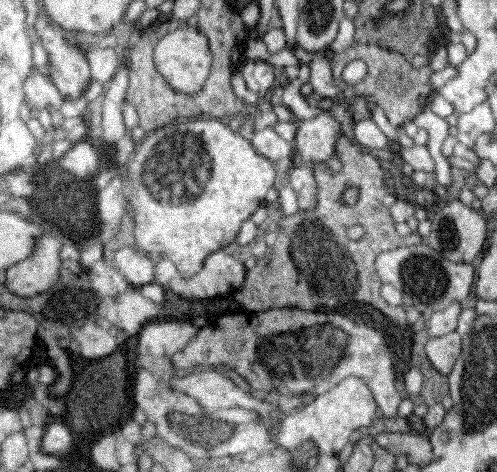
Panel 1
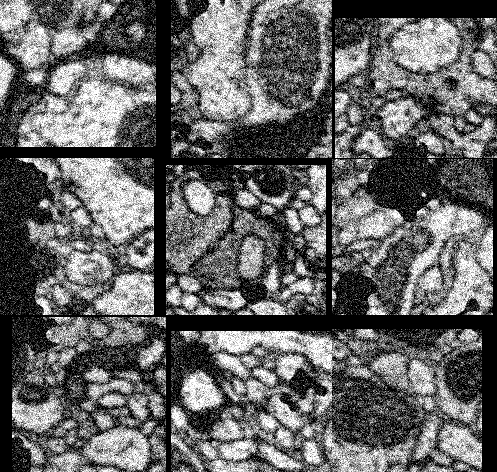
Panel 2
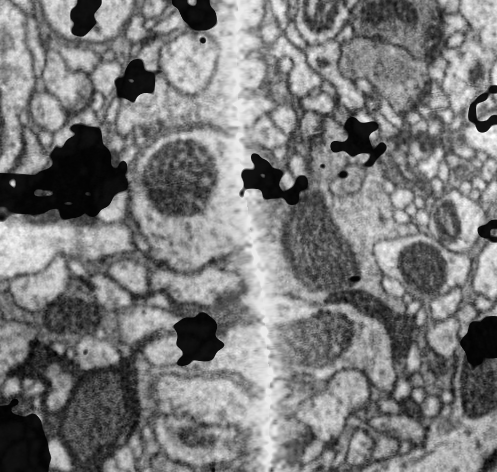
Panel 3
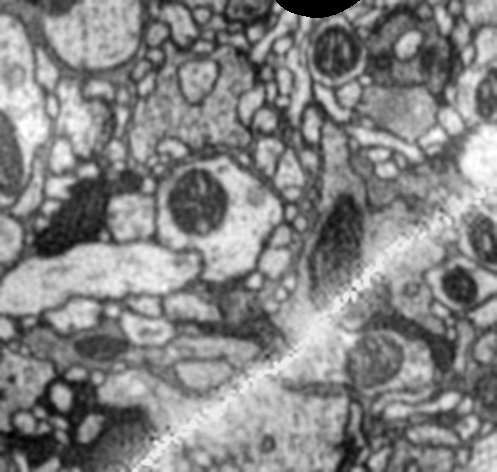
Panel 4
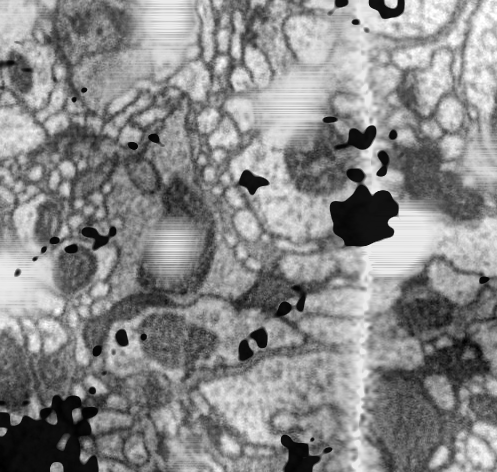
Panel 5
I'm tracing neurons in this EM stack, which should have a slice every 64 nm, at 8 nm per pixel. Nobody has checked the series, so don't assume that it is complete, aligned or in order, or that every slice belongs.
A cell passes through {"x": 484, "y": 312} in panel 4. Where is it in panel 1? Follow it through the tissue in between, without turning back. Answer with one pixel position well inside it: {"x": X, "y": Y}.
{"x": 443, "y": 322}

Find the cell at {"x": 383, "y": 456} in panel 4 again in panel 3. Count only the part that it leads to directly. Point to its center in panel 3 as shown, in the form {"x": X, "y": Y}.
{"x": 313, "y": 449}

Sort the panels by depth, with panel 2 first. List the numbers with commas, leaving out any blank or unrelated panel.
2, 1, 3, 5, 4

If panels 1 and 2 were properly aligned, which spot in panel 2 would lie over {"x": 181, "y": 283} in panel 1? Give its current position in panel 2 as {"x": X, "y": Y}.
{"x": 42, "y": 114}

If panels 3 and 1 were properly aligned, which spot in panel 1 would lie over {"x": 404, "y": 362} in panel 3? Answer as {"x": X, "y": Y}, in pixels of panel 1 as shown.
{"x": 405, "y": 373}

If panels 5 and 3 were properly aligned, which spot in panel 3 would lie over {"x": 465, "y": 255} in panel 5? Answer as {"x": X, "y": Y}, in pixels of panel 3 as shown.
{"x": 32, "y": 258}

